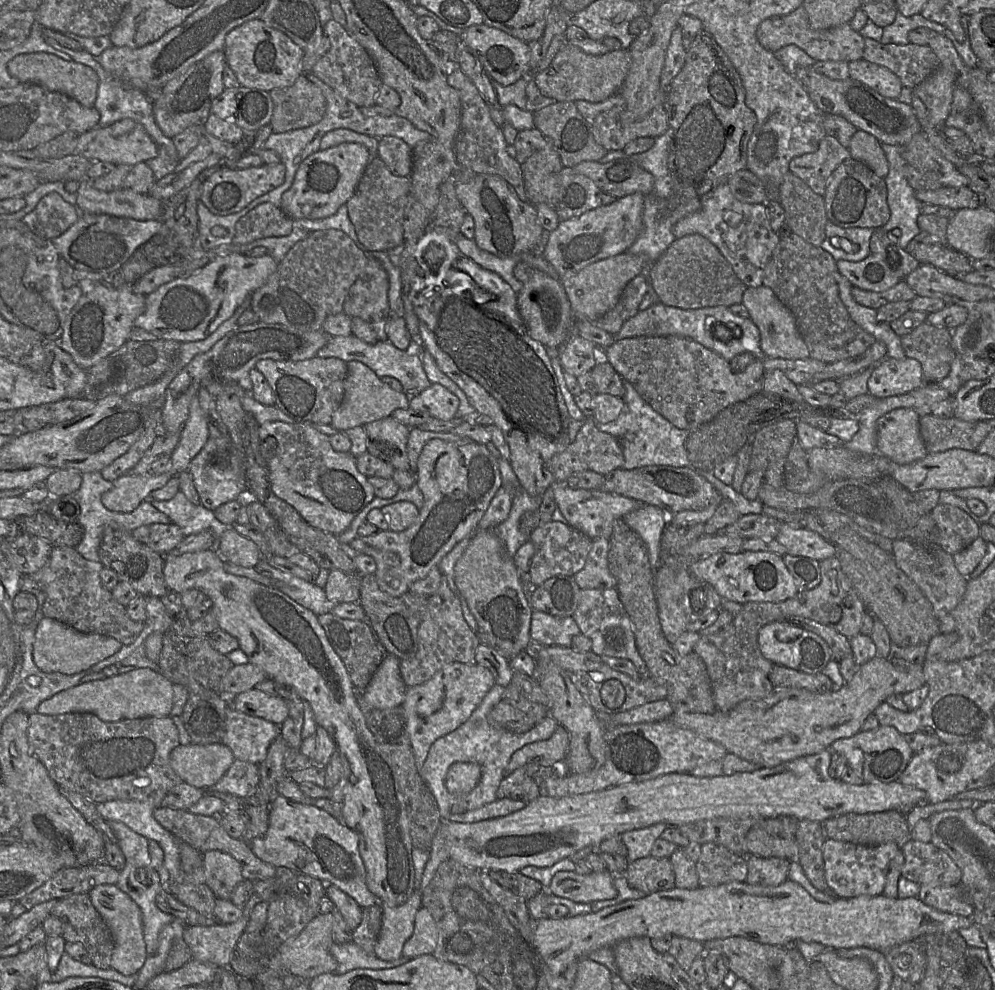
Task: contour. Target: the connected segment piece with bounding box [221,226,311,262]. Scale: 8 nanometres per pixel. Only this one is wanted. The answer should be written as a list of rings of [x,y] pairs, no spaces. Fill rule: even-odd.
[[[295,226],[287,236],[261,238],[240,246],[229,245],[224,247],[221,252],[246,254],[255,247],[263,246],[267,249],[268,255],[273,257],[275,261],[280,262],[297,242],[305,239],[310,233]]]

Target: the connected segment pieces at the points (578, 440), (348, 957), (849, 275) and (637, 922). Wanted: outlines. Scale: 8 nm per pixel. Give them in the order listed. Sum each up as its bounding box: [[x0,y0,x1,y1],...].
[[547,417,624,483],[330,941,409,974],[836,253,900,292],[531,879,973,974]]

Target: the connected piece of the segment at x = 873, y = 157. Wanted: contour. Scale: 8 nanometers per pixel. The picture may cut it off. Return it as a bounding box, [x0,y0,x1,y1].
[848,130,888,178]

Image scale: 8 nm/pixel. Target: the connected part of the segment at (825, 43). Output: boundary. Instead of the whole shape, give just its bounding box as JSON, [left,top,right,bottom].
[756,5,865,62]

